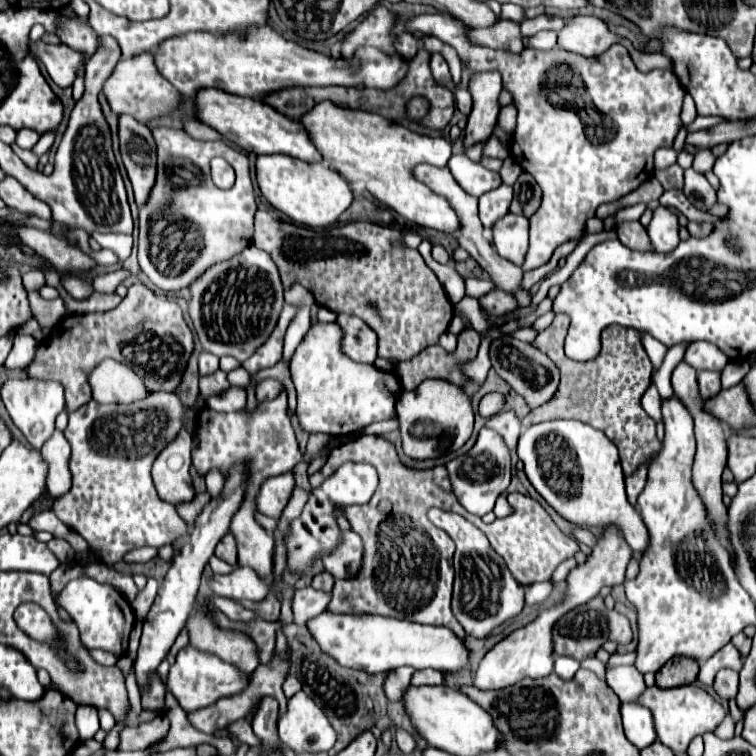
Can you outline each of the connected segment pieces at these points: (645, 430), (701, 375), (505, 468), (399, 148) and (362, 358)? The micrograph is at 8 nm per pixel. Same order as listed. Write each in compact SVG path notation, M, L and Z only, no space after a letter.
M557 314L551 326L545 328L533 342L559 366L561 386L549 402L533 408L521 422L525 428L529 428L545 420L573 418L597 428L619 448L623 472L629 476L641 462L661 448L661 442L655 434L655 420L641 408L641 396L647 390L651 378L651 362L645 354L645 348L641 346L641 336L633 328L611 324L601 334L603 348L599 356L589 362L575 362L563 354L567 326L569 318L565 318L565 314Z
M699 370L699 372L697 372L697 382L699 382L699 396L701 396L701 400L707 400L707 398L715 396L715 394L721 390L719 372Z
M483 428L479 432L475 446L463 458L459 456L459 458L447 462L447 470L449 470L453 492L459 498L459 502L463 504L463 508L471 514L483 516L483 514L493 510L497 496L503 494L511 482L509 448L505 446L503 438L495 430Z
M331 102L317 104L299 122L309 130L313 144L323 154L323 160L349 184L363 182L379 202L387 204L413 224L445 234L455 234L459 230L461 222L453 206L449 206L449 200L433 194L433 190L429 190L429 186L419 182L413 174L419 164L431 164L437 168L447 166L451 158L451 144L445 138L423 136L383 116L363 110L345 110Z
M341 314L337 318L337 324L343 330L343 354L355 362L373 364L377 358L377 334L357 316Z

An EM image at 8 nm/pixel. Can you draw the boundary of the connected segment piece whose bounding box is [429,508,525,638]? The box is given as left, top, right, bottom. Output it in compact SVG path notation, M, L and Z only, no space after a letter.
M439 508L429 510L429 520L435 526L443 528L457 544L457 552L453 558L453 566L455 566L455 588L453 588L453 604L451 604L453 614L469 636L485 638L493 630L497 630L503 622L515 618L523 610L525 606L523 586L513 580L505 560L491 548L485 534L477 530L469 520Z

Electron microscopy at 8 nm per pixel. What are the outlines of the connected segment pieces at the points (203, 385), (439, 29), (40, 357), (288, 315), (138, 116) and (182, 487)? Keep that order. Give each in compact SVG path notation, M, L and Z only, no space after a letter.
M217 370L215 374L209 374L209 376L203 376L199 378L199 390L201 390L201 396L207 400L209 396L213 394L219 394L219 392L225 392L231 388L227 378L227 374L223 370Z
M419 14L405 20L405 28L409 32L421 32L427 36L435 36L441 42L453 46L459 56L465 60L471 72L497 70L503 76L503 88L513 94L513 102L519 110L517 126L513 132L511 156L515 162L529 172L543 190L541 208L529 218L529 250L523 270L533 270L543 266L553 256L553 250L583 234L587 218L595 216L595 210L603 202L617 200L649 180L653 176L653 152L661 146L671 148L673 140L681 128L681 106L683 106L683 86L677 76L669 70L653 70L649 74L641 74L627 48L617 44L617 50L611 48L597 60L583 58L565 50L523 50L521 56L505 52L473 46L465 34L463 24L449 14Z
M133 284L117 308L95 314L71 314L57 322L47 344L41 342L27 374L39 380L59 380L65 386L67 412L73 412L89 402L87 374L103 358L113 358L133 368L151 392L173 392L181 384L193 348L193 332L183 320L181 308L173 300L159 298L147 286Z
M285 304L285 306L283 306L283 312L281 312L281 316L279 316L279 322L277 322L277 326L275 326L275 330L273 330L273 334L267 338L267 342L261 346L261 350L257 350L251 358L247 358L247 360L243 362L243 368L245 368L249 374L257 372L259 368L273 366L273 364L277 364L277 362L281 360L283 334L285 334L285 330L287 330L287 326L289 326L289 322L291 322L293 316L295 316L295 308L289 306L289 304Z
M143 52L133 58L121 58L117 62L113 74L103 84L103 96L107 98L109 108L115 114L129 114L135 120L141 120L143 124L159 120L163 116L173 114L175 110L179 110L183 104L183 96L179 94L179 90L173 84L169 84L165 78L161 78L161 74L157 74L155 68L157 66L153 62L153 52Z
M183 428L179 436L159 454L153 464L153 482L163 502L179 506L195 498L191 474L191 436Z

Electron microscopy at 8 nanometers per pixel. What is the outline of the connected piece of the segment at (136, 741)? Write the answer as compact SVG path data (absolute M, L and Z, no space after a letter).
M165 714L151 722L143 722L137 728L125 728L121 732L119 750L145 750L155 742L161 742L169 732L169 718Z

